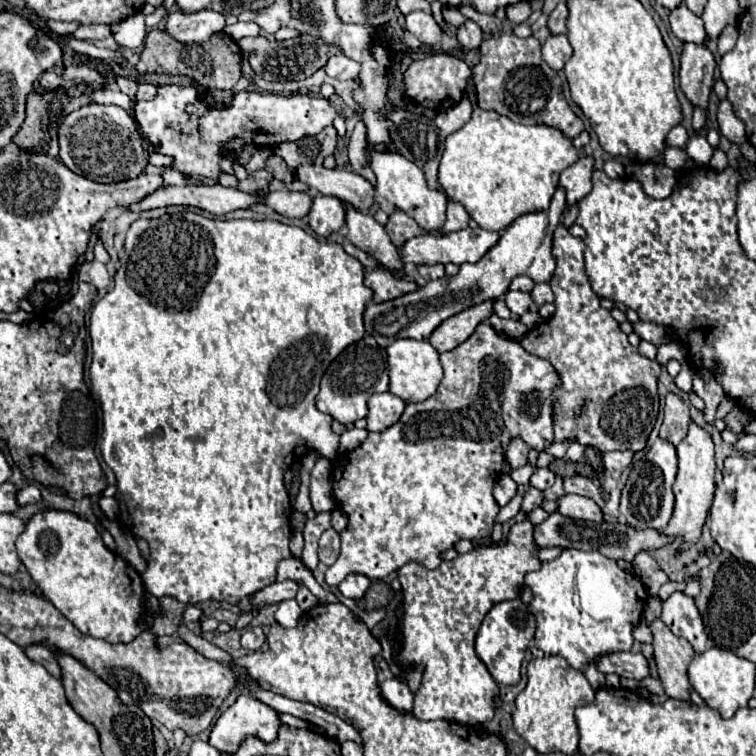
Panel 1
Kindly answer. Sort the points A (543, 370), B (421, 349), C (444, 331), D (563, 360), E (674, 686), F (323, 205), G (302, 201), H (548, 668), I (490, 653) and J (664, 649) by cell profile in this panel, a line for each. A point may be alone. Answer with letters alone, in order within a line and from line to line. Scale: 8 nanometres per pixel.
A
B
C
D
E J
F
G
H
I

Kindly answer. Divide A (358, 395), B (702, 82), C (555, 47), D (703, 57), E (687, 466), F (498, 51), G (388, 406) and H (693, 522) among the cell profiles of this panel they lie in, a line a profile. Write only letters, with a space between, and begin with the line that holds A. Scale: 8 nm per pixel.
A
B D
C
E H
F
G

